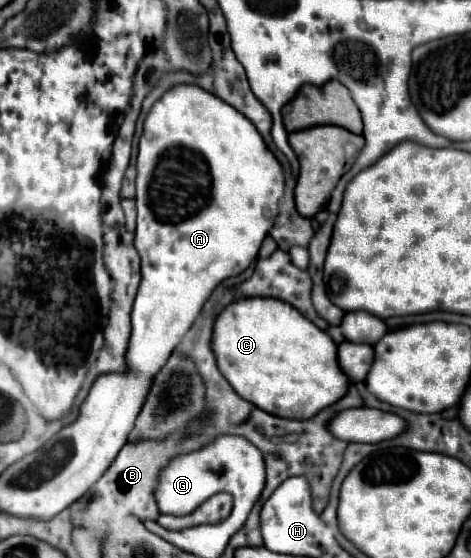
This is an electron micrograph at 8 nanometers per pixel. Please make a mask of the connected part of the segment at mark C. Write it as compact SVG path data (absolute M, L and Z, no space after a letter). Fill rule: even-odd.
M239 298L227 306L213 322L211 350L215 354L219 372L241 398L281 418L311 418L347 392L349 378L337 364L337 344L293 306L287 306L287 302L279 302L275 298Z

